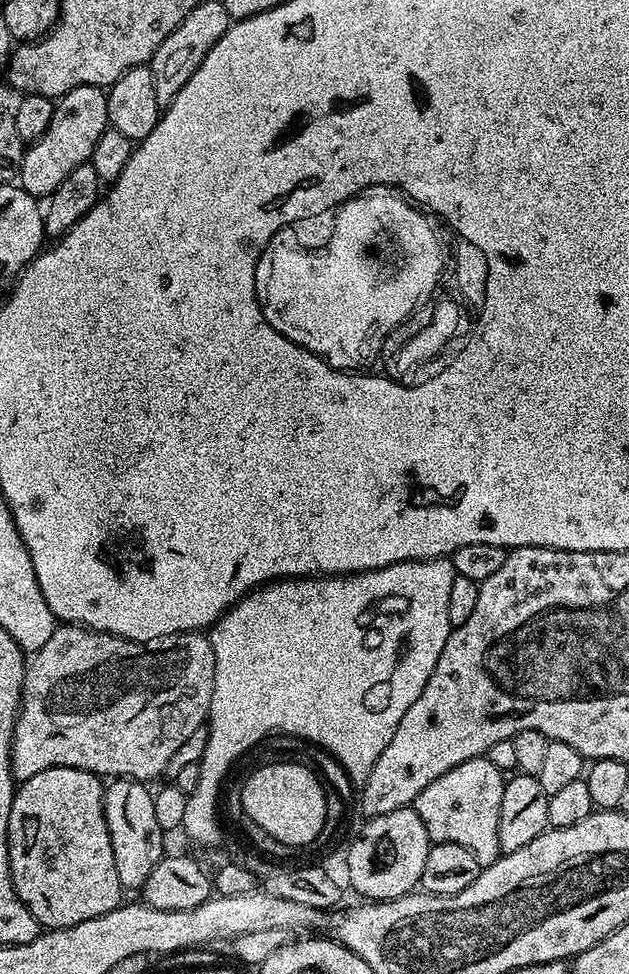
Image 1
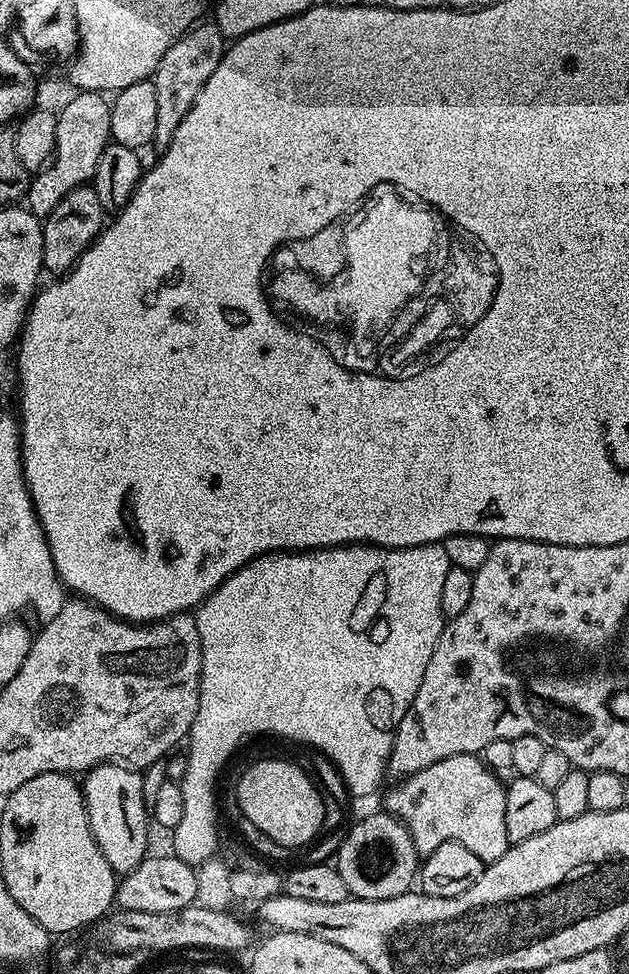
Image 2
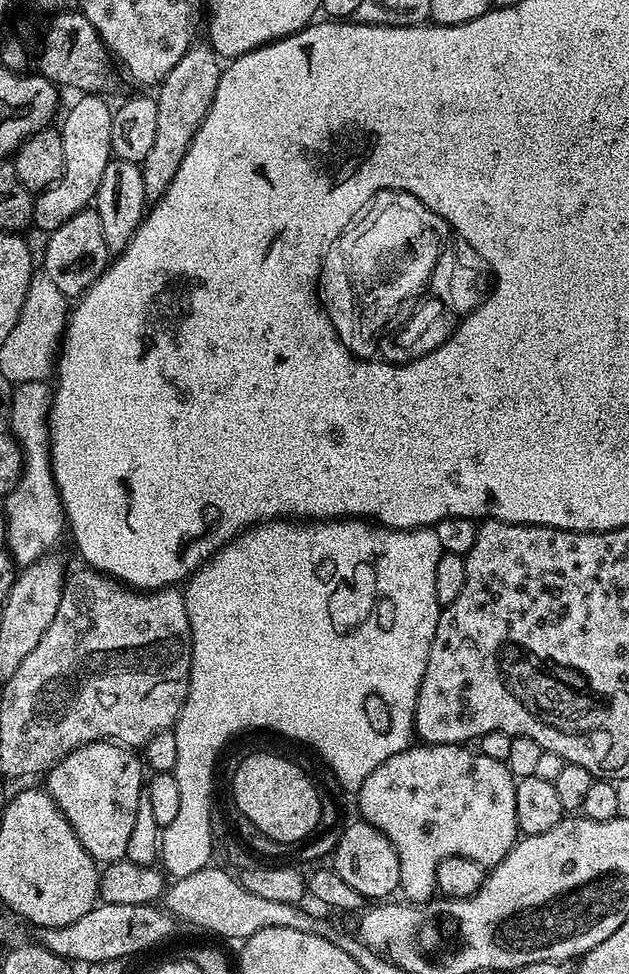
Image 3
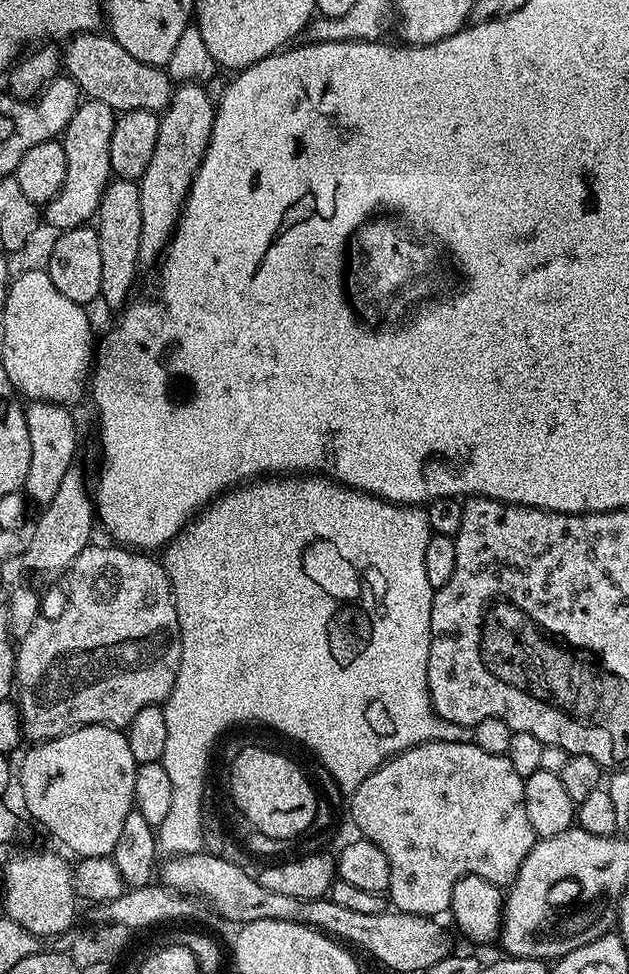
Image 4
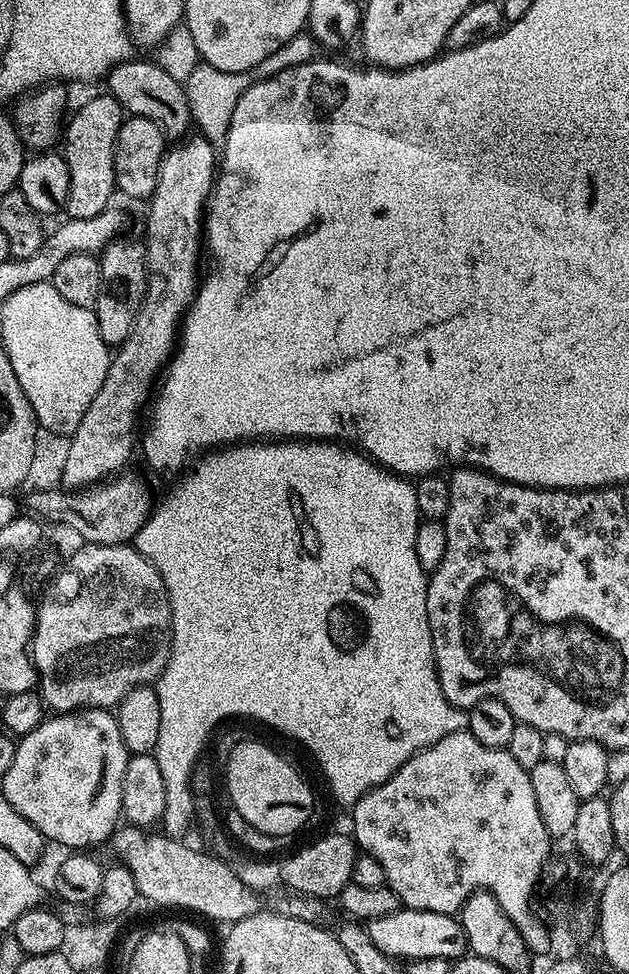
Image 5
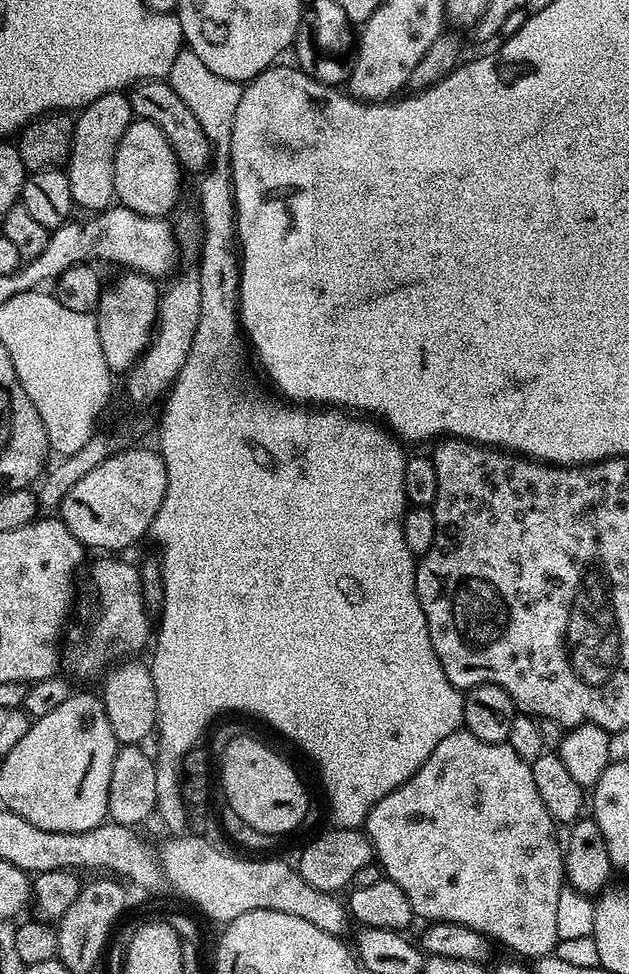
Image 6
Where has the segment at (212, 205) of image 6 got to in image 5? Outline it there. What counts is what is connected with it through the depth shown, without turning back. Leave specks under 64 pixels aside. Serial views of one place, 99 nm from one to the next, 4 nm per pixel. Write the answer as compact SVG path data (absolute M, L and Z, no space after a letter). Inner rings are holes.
M302 31L294 34L290 42L278 46L278 50L270 54L270 58L258 62L258 66L254 66L249 72L218 70L218 66L210 66L203 62L196 64L194 74L190 74L190 78L183 81L184 93L192 111L193 125L196 125L199 133L214 146L223 146L230 130L230 118L234 118L234 106L238 106L238 98L242 98L242 94L259 80L270 78L287 68L309 64L317 55L316 47L317 41L307 31Z

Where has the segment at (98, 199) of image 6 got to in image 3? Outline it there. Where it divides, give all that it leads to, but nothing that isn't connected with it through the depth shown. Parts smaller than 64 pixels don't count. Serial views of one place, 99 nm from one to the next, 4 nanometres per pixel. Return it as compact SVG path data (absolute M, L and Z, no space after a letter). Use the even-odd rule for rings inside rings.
M84 94L72 104L72 109L64 116L64 124L59 125L62 134L62 151L66 153L66 166L58 182L45 188L32 201L32 224L41 234L58 230L62 222L70 222L74 214L89 207L96 199L98 182L108 163L112 161L112 113L113 105L104 101L100 94Z

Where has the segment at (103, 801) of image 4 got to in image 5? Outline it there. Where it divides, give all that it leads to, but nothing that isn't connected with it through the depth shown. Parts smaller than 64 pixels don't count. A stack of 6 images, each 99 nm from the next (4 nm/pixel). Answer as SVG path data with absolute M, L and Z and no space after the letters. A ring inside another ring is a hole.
M81 708L78 712L62 712L49 715L38 726L38 730L30 730L30 734L19 737L15 741L15 746L14 758L10 762L6 774L2 777L2 790L6 794L10 806L14 806L14 810L18 814L22 814L22 818L26 818L31 822L43 834L45 841L52 843L53 840L54 843L68 848L64 850L92 850L95 844L100 844L103 840L104 843L111 841L113 832L116 831L122 820L120 811L122 806L122 778L126 778L126 766L130 755L128 747L122 742L122 734L118 730L116 717L111 711L103 708Z

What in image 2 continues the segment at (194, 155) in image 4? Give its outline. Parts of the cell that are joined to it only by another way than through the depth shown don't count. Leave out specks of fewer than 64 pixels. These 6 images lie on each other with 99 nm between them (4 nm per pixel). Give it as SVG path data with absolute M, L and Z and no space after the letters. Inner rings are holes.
M197 23L188 29L166 54L162 54L162 62L158 62L156 72L151 76L154 86L154 95L158 102L158 126L154 126L154 144L157 149L167 148L169 142L174 138L174 130L182 124L182 118L194 106L194 98L206 86L210 74L218 70L218 62L222 62L226 51L226 37L221 34L215 23Z

